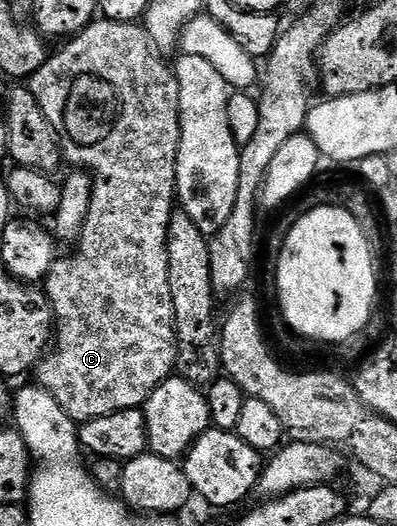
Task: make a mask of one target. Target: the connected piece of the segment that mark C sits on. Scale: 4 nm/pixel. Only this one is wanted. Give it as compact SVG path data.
M105 17L95 18L79 35L73 36L58 52L51 54L40 69L28 80L30 92L36 97L40 109L44 109L44 117L53 125L62 140L62 153L74 165L85 165L92 175L92 205L88 209L88 217L82 225L82 233L76 240L78 252L67 259L55 258L44 280L44 290L54 310L56 334L52 340L52 349L47 350L36 368L37 386L43 387L49 395L68 413L75 424L81 425L96 417L104 417L108 413L116 413L133 407L141 408L146 398L176 371L178 357L178 340L174 333L174 310L172 309L172 293L168 285L168 221L170 214L176 210L176 161L180 149L180 109L178 108L178 82L171 64L165 63L163 52L154 46L145 26L137 22L121 23Z

